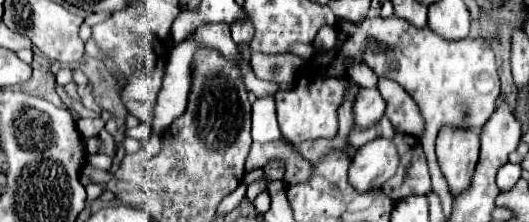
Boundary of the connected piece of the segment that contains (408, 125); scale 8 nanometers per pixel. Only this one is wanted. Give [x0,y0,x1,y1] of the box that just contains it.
[378,78,424,138]

